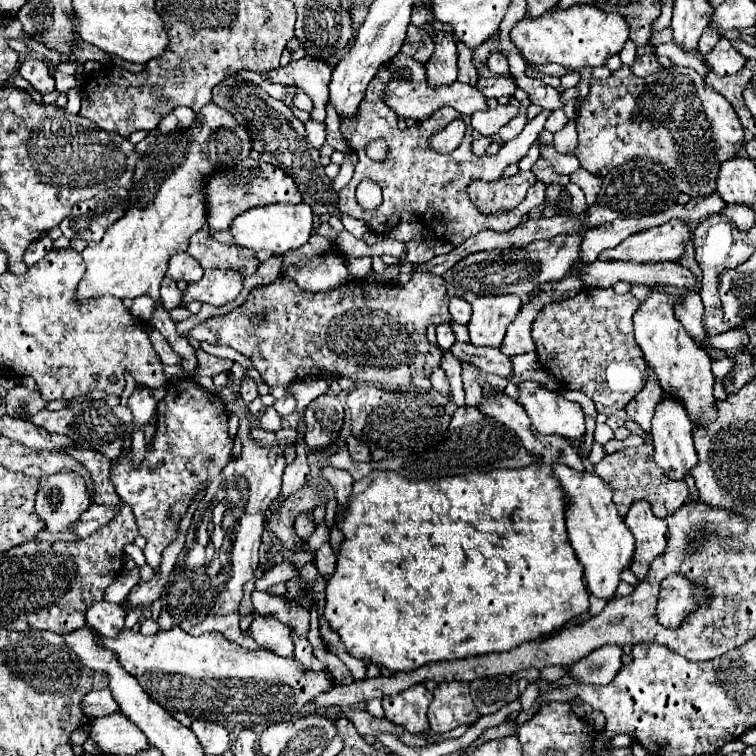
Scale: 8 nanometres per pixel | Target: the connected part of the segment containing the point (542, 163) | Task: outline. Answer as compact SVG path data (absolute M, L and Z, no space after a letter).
M540 158L540 160L532 166L532 172L534 172L538 180L542 180L542 182L546 182L546 184L558 184L558 186L564 186L564 188L566 188L566 184L570 182L568 176L558 176L558 174L554 174L554 172L550 170L550 164L548 164L544 158Z

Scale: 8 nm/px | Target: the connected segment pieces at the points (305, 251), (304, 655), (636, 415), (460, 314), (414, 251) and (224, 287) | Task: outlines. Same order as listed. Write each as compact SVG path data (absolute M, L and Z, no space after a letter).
M312 234L308 244L304 244L298 250L286 252L282 258L284 260L282 260L280 274L284 278L294 280L306 292L326 292L326 290L332 290L332 288L336 288L348 280L344 254L336 252L334 244L319 234Z
M290 628L290 634L292 634L292 642L294 642L294 658L300 664L304 664L304 668L312 668L312 670L324 668L324 664L318 662L318 658L314 656L310 642L304 636L298 636L294 628Z
M648 366L646 368L648 372L648 382L646 386L630 400L630 404L626 406L626 414L638 422L642 426L644 432L650 432L650 420L654 416L654 408L656 404L660 402L660 396L662 396L662 388L660 388L660 382L654 374L654 370Z
M450 298L450 314L452 314L452 320L456 320L460 324L468 324L470 314L472 314L472 308L462 298Z
M423 237L411 240L410 242L408 242L408 244L406 244L406 247L406 258L402 261L399 261L399 264L401 266L408 263L426 263L430 261L433 257L435 257L434 250L425 246L425 244L423 243Z
M210 268L204 272L200 282L188 284L184 292L184 302L200 300L214 306L224 306L234 302L244 290L244 274L234 268Z

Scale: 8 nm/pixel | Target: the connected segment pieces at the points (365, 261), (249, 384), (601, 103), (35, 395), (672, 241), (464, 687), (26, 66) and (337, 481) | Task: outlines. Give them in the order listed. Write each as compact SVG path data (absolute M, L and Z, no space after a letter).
M348 258L348 272L354 278L366 278L372 274L372 258Z
M244 376L242 384L240 384L240 398L242 398L242 402L248 406L256 396L258 396L258 384L250 376Z
M622 66L612 72L606 80L592 80L590 92L580 104L580 116L576 118L578 128L578 146L576 156L580 164L596 174L606 176L612 168L630 162L630 160L652 160L672 172L672 178L680 192L690 194L692 198L710 196L716 188L716 172L718 164L736 156L744 144L744 128L734 112L732 104L718 94L712 86L708 86L694 68L666 68L646 78L638 78L632 74L630 66Z
M18 384L6 394L6 414L12 418L28 420L32 414L40 412L46 406L40 392L32 392L26 386Z
M674 218L662 226L654 226L636 234L630 234L616 248L604 250L600 260L630 260L630 262L660 262L678 260L686 244L692 240L690 224Z
M448 682L440 684L434 692L434 700L428 708L432 732L448 732L462 724L474 724L480 714L470 698L470 684Z
M24 60L20 64L20 76L26 78L40 94L48 94L54 90L54 74L50 70L50 66L42 60Z
M324 466L320 472L332 472L330 474L330 486L336 492L336 500L346 504L350 490L352 490L352 482L354 482L352 476L346 470L340 470L340 468L334 468L334 466Z

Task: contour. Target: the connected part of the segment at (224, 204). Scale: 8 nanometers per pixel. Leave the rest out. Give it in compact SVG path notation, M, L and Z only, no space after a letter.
M244 160L236 166L216 170L204 182L204 202L206 202L206 230L210 232L230 232L232 220L242 212L254 206L266 206L276 202L302 202L300 192L294 180L272 164L264 164L262 160Z

